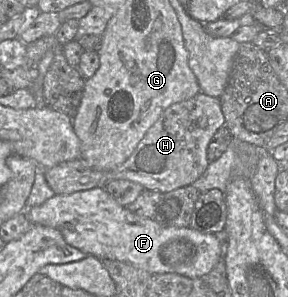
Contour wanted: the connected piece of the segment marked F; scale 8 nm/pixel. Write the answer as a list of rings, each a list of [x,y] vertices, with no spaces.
[[[103,187],[55,195],[43,204],[26,208],[23,212],[32,224],[57,229],[68,245],[87,255],[100,260],[125,262],[150,273],[176,273],[189,278],[199,278],[209,273],[217,262],[224,258],[224,246],[216,234],[201,233],[191,227],[164,227],[153,218],[141,217],[120,206]]]

